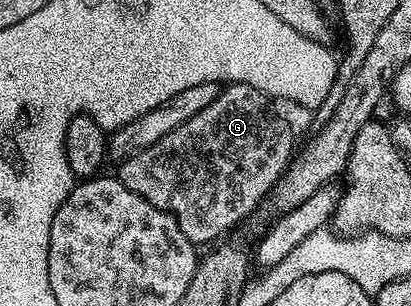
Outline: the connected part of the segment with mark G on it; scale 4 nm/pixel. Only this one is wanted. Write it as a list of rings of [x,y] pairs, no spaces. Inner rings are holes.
[[[228,84],[219,97],[215,97],[207,109],[199,109],[191,121],[183,121],[183,125],[171,129],[167,137],[159,137],[155,145],[120,160],[118,167],[121,168],[115,171],[116,178],[127,185],[131,193],[139,193],[143,201],[151,201],[155,209],[163,209],[175,217],[179,229],[183,229],[193,244],[212,244],[228,236],[225,234],[236,223],[247,218],[260,205],[261,198],[272,192],[294,158],[293,131],[273,112],[272,105],[270,96],[251,85]]]

